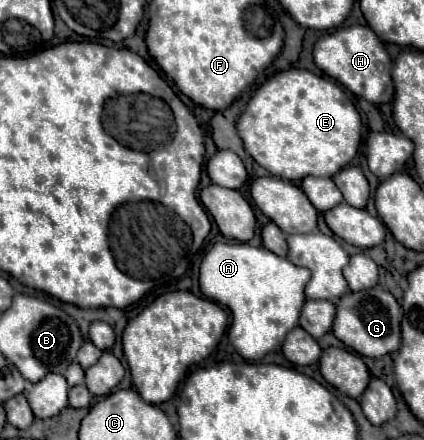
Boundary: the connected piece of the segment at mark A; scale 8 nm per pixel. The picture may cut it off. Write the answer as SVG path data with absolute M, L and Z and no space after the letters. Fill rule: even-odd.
M216 243L200 265L200 291L232 311L228 339L248 361L264 357L298 325L308 279L310 271L306 267L298 267L286 257L248 243Z

